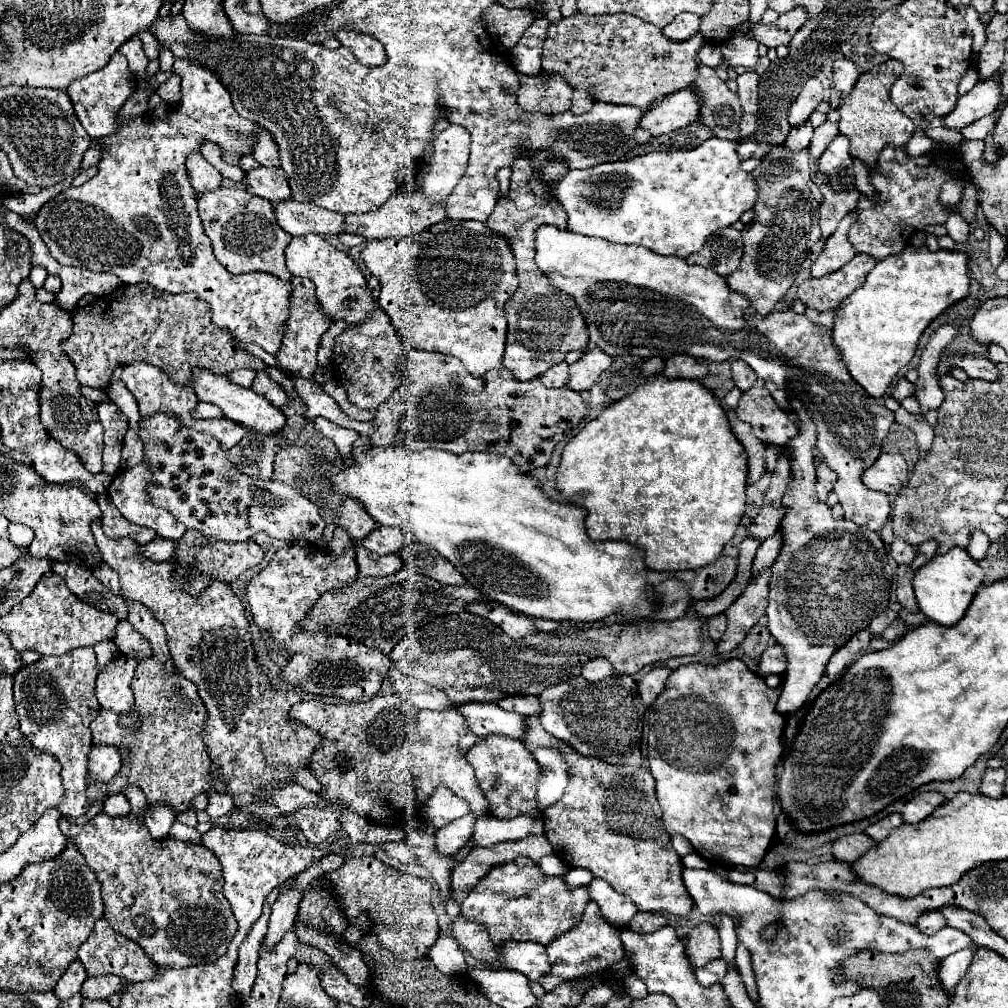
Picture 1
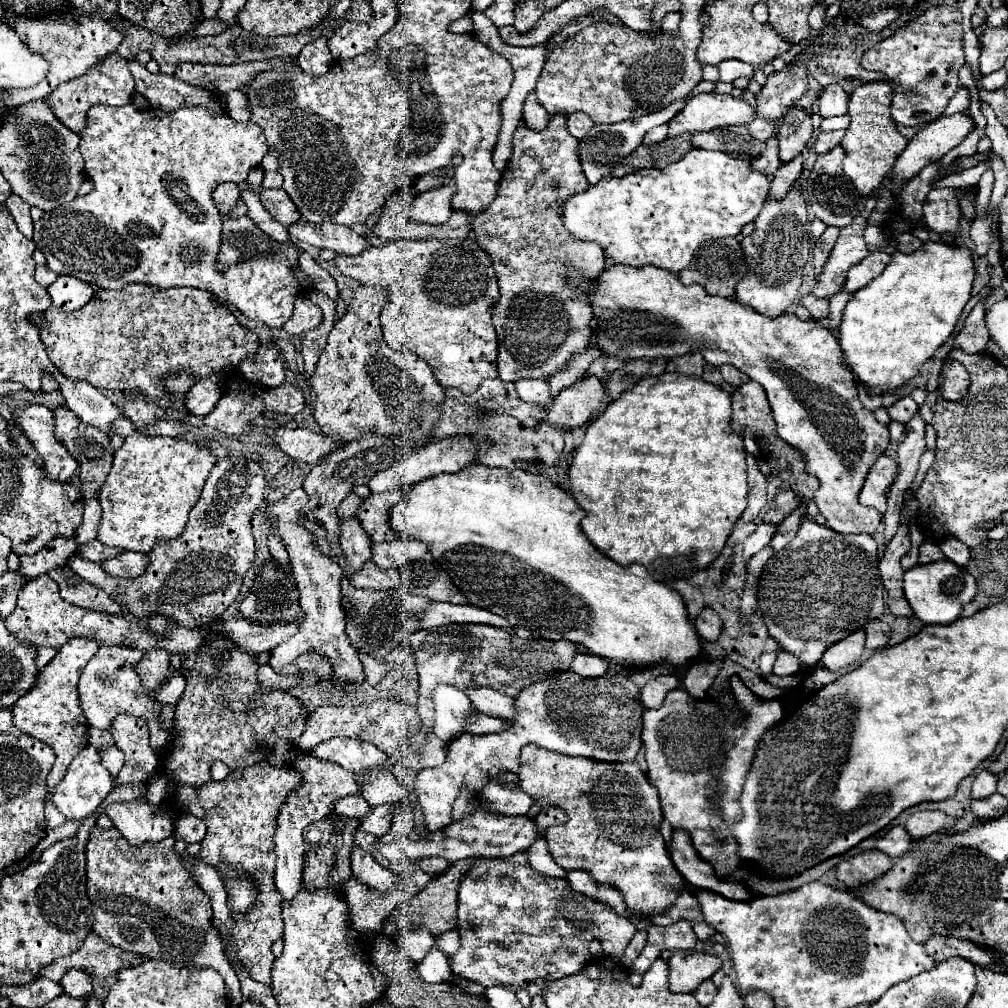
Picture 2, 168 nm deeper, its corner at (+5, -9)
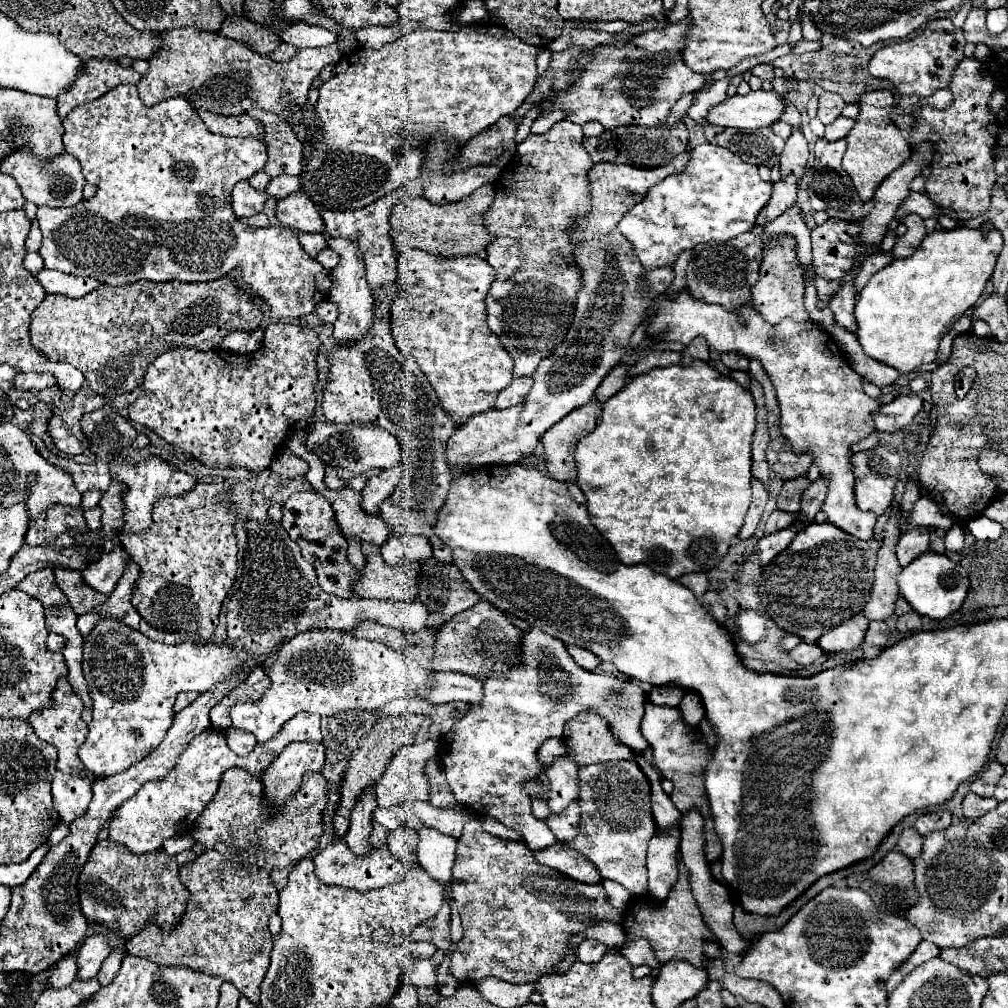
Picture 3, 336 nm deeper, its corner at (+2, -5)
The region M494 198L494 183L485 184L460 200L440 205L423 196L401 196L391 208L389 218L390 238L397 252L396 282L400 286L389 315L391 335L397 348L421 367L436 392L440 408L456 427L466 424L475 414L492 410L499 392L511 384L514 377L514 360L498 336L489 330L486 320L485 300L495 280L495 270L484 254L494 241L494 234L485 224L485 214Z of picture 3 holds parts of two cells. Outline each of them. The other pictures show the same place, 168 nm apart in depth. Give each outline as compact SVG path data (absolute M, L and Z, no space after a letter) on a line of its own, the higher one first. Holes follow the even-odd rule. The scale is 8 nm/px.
M494 183L477 188L469 196L455 202L433 204L423 196L401 196L391 208L390 238L396 252L419 249L442 259L484 254L494 234L487 229L485 214L495 198Z
M409 249L405 252L396 253L397 261L397 279L396 282L399 287L399 294L396 296L393 305L391 305L390 320L391 320L391 335L393 340L401 352L409 354L413 361L421 367L421 372L427 377L428 383L431 383L431 387L436 392L437 399L439 399L440 408L449 415L452 423L456 424L456 427L466 424L472 416L480 414L480 412L486 412L492 410L495 405L495 401L499 392L506 388L513 380L514 360L511 359L509 352L505 350L505 347L501 345L501 341L498 336L493 334L489 330L486 320L486 305L485 300L489 287L493 280L495 280L495 270L488 264L485 254L459 256L455 259L442 259L439 256L429 255L428 252L419 249Z

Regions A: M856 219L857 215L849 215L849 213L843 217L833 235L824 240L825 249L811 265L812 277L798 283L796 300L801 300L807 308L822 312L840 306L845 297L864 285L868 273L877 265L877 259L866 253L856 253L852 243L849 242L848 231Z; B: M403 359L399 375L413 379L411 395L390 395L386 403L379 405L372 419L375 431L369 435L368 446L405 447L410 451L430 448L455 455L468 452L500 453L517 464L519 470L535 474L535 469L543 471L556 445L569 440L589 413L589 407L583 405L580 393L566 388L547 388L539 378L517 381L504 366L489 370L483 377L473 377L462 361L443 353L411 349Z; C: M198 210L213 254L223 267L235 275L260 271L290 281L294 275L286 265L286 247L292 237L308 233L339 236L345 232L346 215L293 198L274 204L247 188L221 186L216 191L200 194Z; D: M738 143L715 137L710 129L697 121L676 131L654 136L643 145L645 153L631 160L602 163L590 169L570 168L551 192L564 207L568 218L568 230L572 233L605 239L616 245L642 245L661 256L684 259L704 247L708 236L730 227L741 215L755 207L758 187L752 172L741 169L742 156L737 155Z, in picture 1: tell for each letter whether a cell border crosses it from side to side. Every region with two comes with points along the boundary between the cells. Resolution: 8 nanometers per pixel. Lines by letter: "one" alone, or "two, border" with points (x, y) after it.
A: two, border (856, 253), (837, 270), (818, 277), (812, 276)
B: one
C: two, border (274, 204), (273, 211), (276, 222), (292, 236)
D: two, border (714, 137), (707, 138), (698, 145), (686, 150), (653, 152)

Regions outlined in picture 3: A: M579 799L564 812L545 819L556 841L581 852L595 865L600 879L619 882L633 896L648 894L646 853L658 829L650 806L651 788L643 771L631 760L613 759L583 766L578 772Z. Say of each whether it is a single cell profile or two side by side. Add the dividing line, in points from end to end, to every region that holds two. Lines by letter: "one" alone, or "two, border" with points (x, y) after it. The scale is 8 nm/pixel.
A: two, border (577, 801), (581, 811), (578, 831), (574, 838), (567, 843)

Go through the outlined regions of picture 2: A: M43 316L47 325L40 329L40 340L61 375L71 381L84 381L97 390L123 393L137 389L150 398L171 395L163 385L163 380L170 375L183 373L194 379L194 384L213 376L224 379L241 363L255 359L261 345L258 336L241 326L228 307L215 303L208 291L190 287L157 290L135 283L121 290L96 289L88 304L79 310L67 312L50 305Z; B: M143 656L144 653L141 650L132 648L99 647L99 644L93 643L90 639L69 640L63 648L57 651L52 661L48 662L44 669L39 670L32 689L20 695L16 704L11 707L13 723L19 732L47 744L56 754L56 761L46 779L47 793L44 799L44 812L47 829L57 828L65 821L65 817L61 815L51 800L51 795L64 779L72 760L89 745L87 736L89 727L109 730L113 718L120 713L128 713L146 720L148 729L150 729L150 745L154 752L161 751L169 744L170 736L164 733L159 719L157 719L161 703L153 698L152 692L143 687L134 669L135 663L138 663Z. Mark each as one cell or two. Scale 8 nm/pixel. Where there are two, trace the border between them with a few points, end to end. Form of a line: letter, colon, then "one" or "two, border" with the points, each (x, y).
A: one
B: two, border (99, 647), (91, 660), (82, 669), (77, 684), (79, 704), (89, 726)

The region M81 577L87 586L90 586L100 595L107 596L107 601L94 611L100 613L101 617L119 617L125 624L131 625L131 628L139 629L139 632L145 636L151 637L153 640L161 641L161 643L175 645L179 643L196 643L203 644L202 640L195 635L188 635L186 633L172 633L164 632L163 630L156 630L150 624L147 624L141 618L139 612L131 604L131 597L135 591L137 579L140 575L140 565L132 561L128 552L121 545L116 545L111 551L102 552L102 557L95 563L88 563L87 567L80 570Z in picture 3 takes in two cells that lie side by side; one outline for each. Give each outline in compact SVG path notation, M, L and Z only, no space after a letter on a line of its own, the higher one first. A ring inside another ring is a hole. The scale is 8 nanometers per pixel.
M116 545L111 551L102 552L102 557L95 563L88 563L80 570L81 577L100 595L109 596L115 590L123 569L132 559L121 545Z
M130 561L123 569L115 590L111 592L105 603L95 608L94 611L100 613L101 617L119 617L125 624L131 625L131 628L139 629L139 632L145 634L145 636L161 641L161 643L169 645L179 643L203 644L202 640L195 635L156 630L141 618L139 612L136 612L136 608L131 604L132 593L135 591L139 575L139 563Z

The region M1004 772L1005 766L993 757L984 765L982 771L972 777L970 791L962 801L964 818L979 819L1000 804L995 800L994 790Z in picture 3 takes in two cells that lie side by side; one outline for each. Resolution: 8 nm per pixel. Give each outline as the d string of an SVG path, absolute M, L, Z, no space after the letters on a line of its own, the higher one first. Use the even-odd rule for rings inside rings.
M994 757L984 765L984 769L972 777L970 792L982 797L994 797L994 790L1001 776L1005 772L1005 766Z
M968 792L962 801L962 813L964 818L979 819L983 815L987 815L987 812L995 809L1000 802L995 800L995 797L982 797L973 792Z

